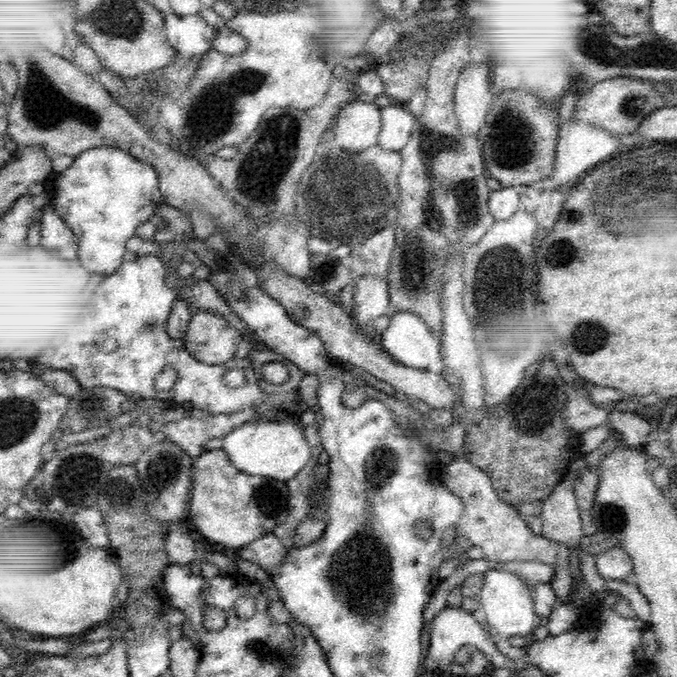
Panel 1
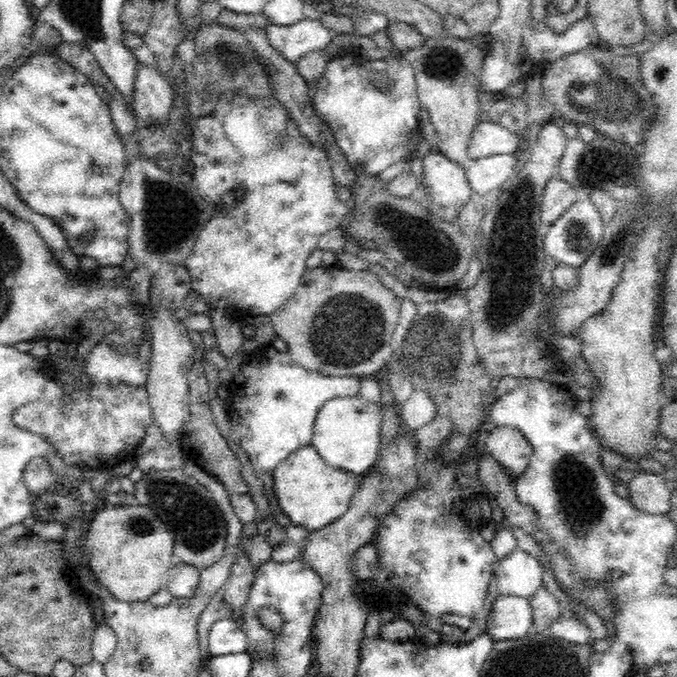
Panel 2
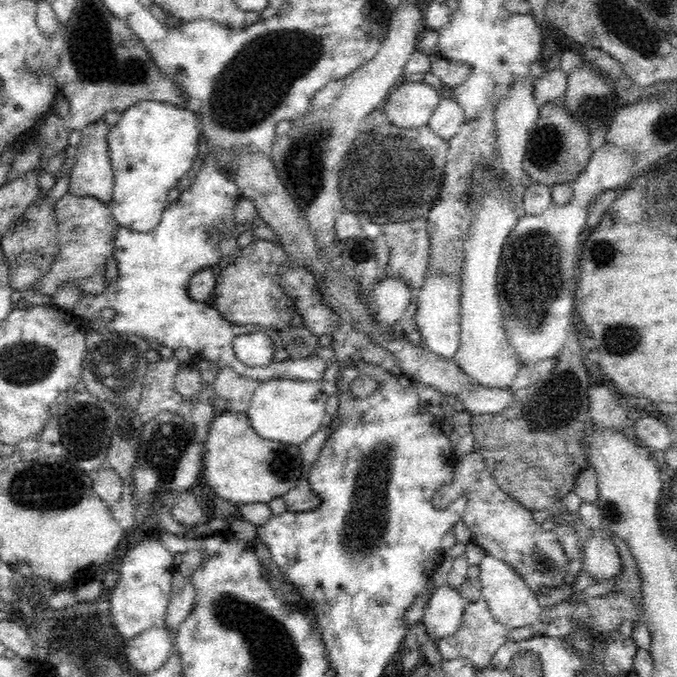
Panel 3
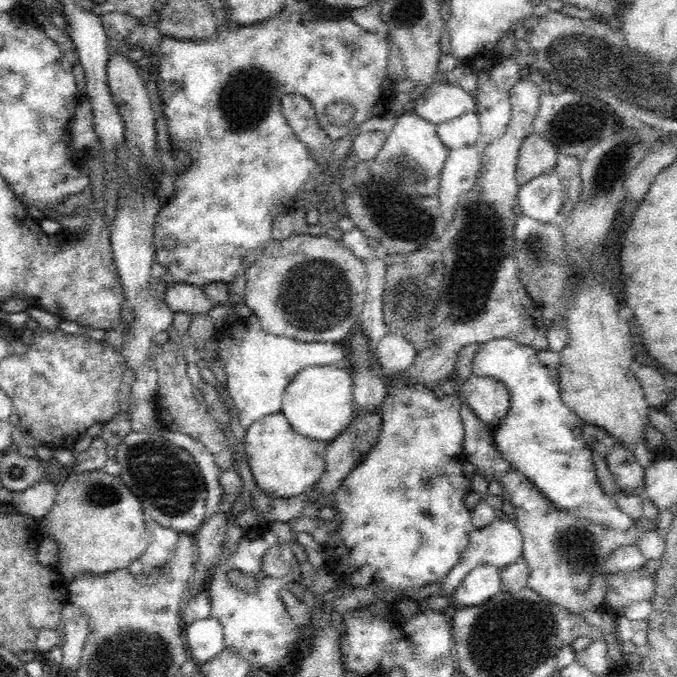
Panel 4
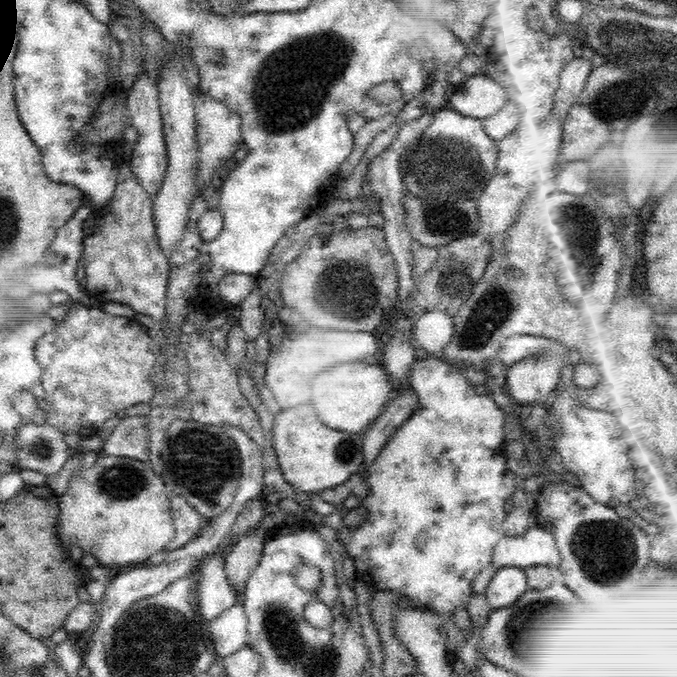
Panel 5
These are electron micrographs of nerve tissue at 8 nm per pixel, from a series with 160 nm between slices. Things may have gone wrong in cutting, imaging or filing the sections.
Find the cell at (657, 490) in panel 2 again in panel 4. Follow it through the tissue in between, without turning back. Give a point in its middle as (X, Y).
(628, 474)

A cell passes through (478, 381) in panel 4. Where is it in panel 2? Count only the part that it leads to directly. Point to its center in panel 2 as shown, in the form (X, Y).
(508, 447)

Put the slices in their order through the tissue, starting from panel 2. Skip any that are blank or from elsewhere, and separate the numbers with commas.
2, 4, 5, 3, 1

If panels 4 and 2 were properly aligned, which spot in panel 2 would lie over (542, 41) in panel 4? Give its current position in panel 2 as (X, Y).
(574, 82)

